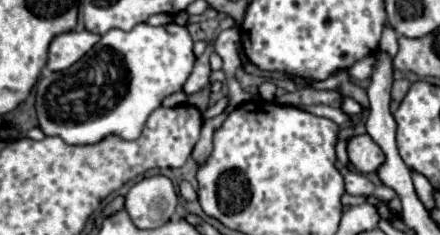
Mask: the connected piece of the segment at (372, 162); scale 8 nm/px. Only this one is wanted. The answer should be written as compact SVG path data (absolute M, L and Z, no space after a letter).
M370 135L352 137L348 143L348 157L350 157L350 163L356 167L356 171L364 175L378 171L378 167L386 159L382 149L372 141Z

